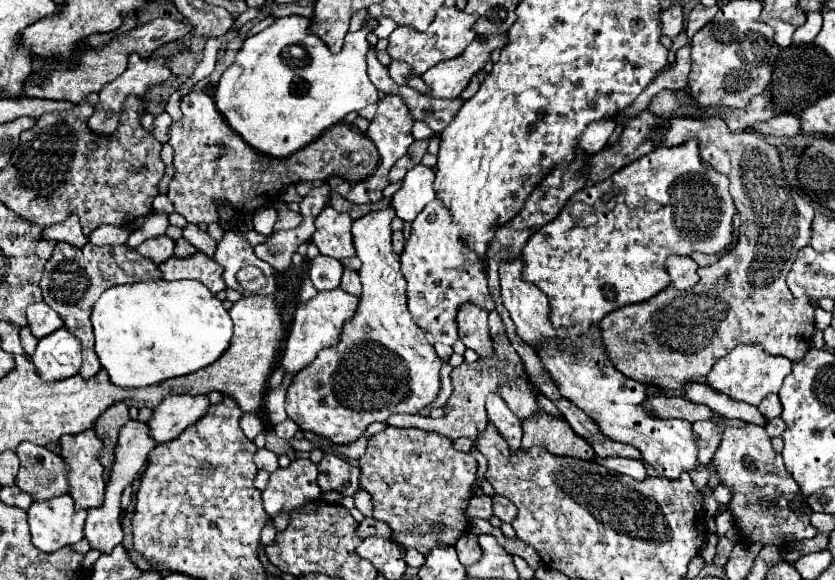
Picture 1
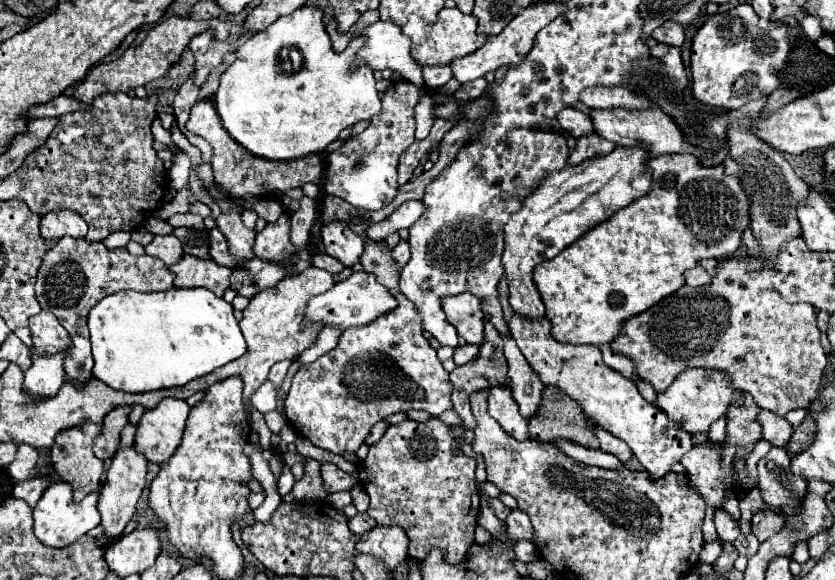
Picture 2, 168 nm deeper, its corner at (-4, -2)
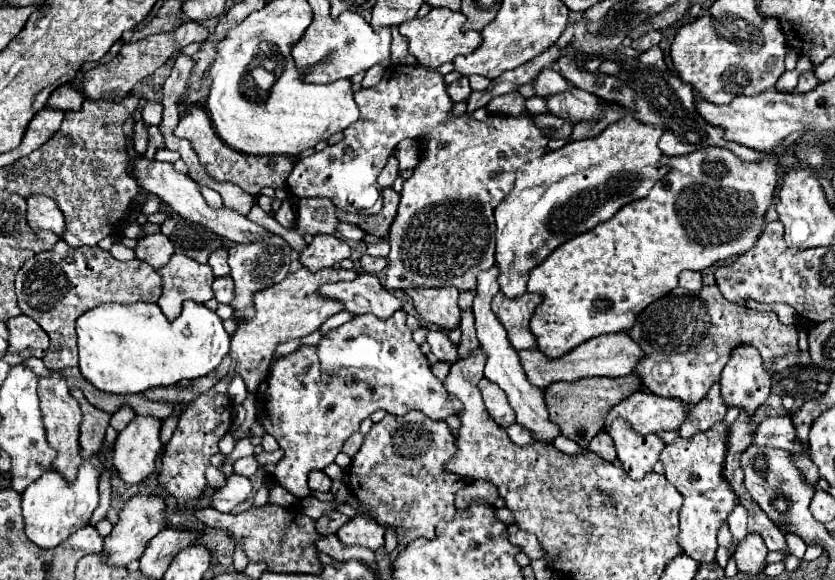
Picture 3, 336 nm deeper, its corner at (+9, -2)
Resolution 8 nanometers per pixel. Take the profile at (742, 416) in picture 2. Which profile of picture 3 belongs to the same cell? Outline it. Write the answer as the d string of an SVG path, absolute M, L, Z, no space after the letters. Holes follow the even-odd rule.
M740 345L732 351L720 379L722 399L726 407L738 407L748 417L766 403L772 387L772 377L764 371L758 351L750 345Z

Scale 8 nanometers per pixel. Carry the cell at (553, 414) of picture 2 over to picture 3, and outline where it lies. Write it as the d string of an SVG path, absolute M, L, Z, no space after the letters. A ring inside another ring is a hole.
M630 373L628 377L616 377L616 379L614 377L588 377L588 379L580 379L574 383L556 381L544 389L544 397L554 397L554 399L546 399L546 407L548 407L552 423L560 427L560 433L576 441L578 445L586 447L592 441L592 437L602 431L608 409L612 409L618 401L638 391L640 385L642 381L634 373Z

